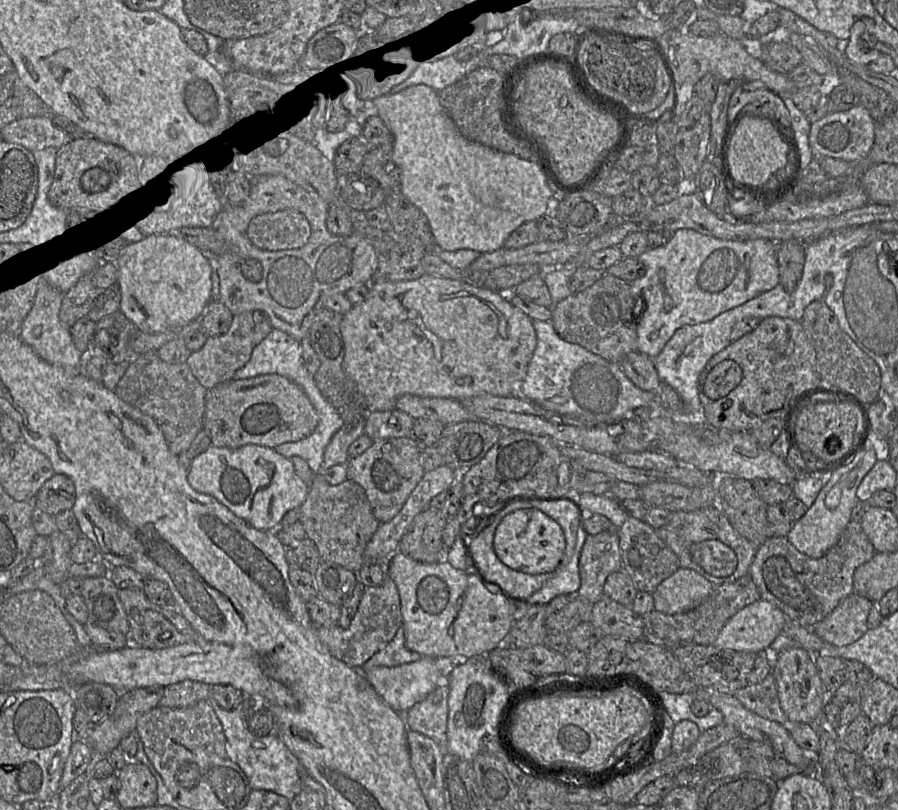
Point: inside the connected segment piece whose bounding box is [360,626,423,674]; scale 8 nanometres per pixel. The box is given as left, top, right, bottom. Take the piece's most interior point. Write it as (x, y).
(395, 653)

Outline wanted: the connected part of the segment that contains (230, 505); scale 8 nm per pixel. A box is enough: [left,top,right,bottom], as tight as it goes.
[187,444,310,531]

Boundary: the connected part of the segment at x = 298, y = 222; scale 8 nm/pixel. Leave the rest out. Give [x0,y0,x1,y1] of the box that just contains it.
[246,209,310,251]

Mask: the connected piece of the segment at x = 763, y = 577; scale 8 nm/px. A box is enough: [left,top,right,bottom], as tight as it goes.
[748,521,876,628]

